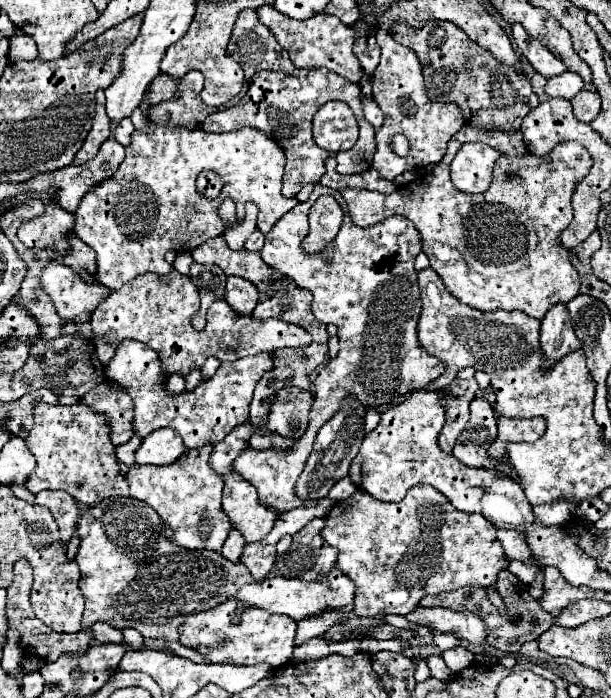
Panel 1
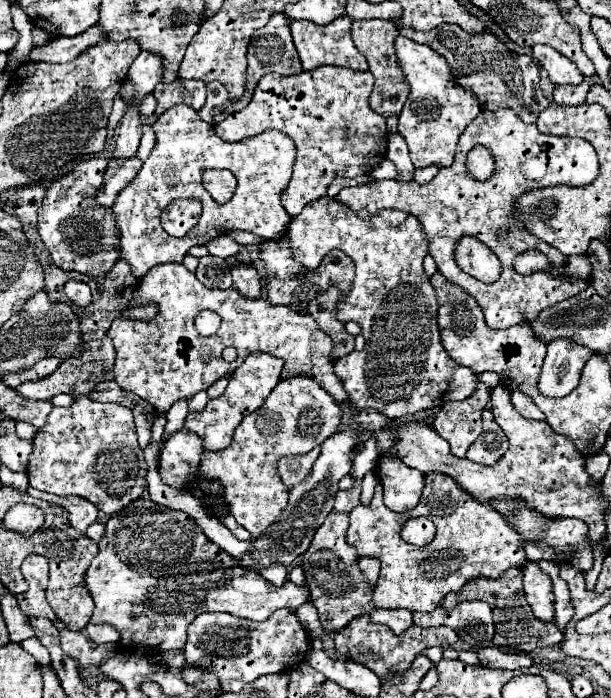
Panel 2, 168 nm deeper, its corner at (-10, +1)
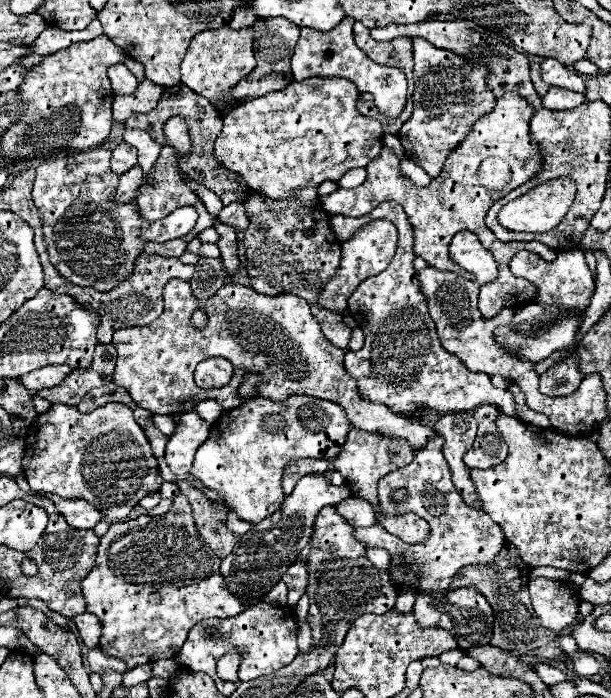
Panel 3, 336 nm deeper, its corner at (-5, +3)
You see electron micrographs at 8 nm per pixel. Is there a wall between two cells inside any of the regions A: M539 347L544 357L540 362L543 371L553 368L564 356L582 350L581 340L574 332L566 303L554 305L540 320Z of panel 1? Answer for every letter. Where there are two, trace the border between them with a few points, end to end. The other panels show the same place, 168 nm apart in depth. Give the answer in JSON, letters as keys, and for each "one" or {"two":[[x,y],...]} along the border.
{"A":"one"}

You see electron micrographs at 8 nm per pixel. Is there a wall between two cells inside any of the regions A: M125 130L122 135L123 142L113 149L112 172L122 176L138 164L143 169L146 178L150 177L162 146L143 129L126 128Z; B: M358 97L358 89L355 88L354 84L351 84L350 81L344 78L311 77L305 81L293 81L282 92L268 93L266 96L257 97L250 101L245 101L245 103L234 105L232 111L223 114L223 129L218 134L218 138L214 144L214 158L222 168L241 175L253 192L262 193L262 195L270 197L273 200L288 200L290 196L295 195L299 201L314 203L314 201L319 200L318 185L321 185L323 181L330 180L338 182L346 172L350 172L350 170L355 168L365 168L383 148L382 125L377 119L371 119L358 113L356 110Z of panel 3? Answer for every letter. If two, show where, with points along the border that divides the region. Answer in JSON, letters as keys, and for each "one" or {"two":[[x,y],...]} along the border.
{"A":{"two":[[123,142],[131,145],[137,151],[137,163]]},"B":"one"}

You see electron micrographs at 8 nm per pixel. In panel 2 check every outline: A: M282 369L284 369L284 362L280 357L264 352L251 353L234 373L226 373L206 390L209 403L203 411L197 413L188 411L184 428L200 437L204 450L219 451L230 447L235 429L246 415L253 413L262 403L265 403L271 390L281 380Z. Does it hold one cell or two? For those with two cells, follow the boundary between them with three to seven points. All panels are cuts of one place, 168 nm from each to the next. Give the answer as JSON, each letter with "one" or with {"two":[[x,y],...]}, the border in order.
{"A":{"two":[[230,374],[224,390],[218,396],[209,399]]}}

